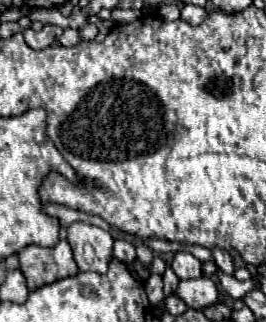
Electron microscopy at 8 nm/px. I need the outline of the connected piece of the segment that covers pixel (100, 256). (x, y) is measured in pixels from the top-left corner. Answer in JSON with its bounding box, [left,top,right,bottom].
[66,221,112,273]

